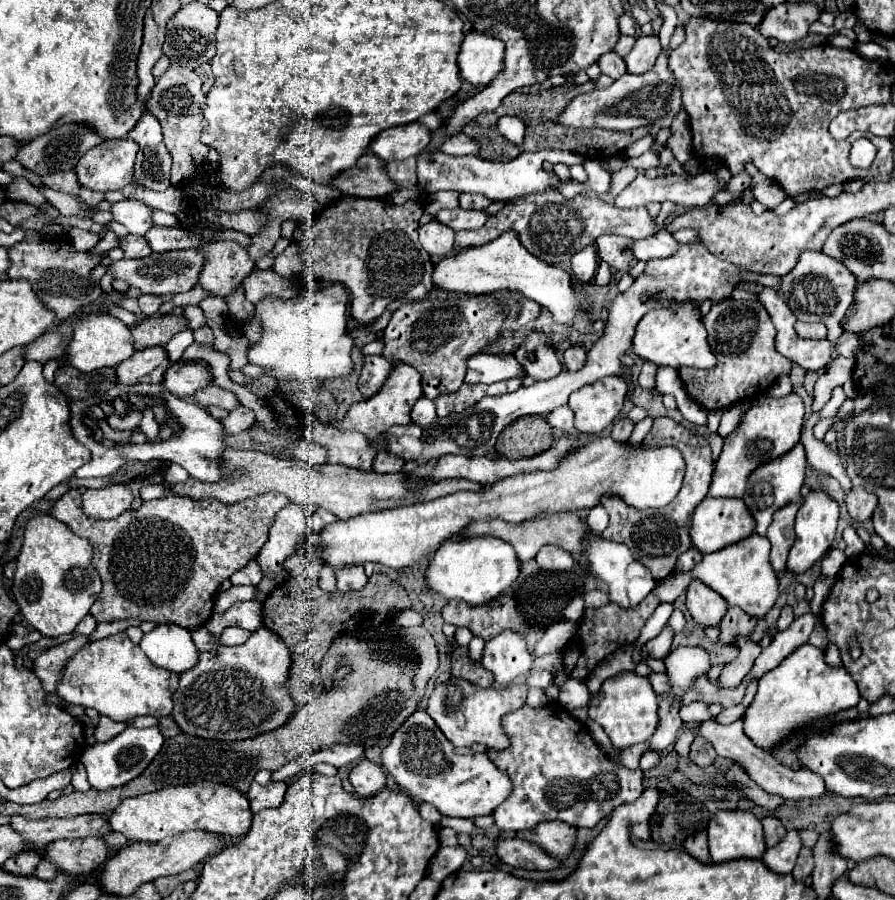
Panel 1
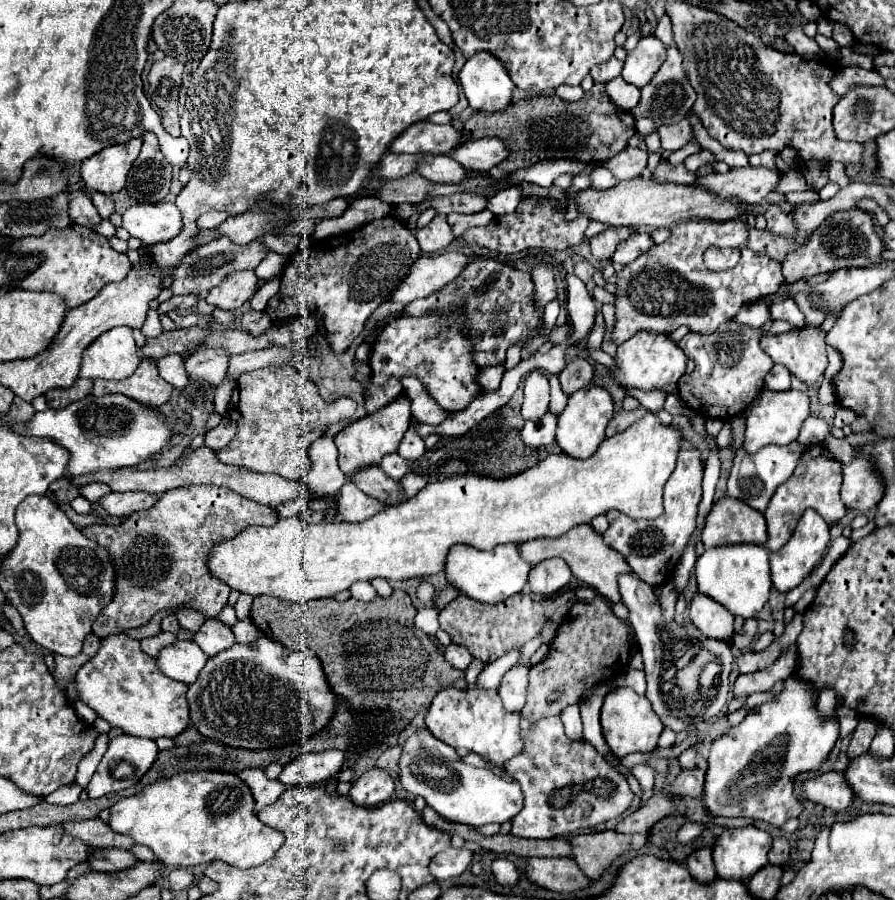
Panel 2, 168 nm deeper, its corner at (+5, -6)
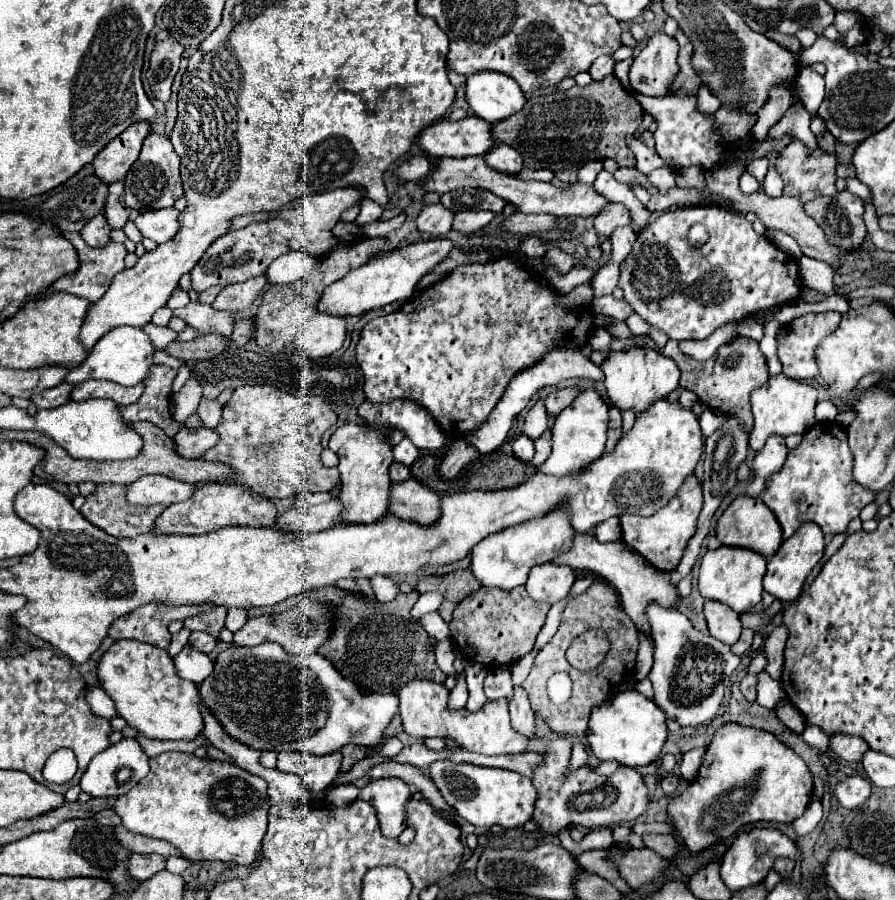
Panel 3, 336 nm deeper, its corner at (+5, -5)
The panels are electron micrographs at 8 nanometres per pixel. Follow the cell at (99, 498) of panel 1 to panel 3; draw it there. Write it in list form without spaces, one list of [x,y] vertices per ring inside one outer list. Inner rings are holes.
[[[143,476],[127,488],[125,496],[127,502],[133,506],[149,506],[149,504],[171,506],[175,502],[187,500],[193,494],[193,490],[195,490],[193,484],[177,482],[167,476]]]

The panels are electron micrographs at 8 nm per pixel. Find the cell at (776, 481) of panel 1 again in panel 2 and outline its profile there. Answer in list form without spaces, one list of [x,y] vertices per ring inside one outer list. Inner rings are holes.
[[[793,441],[789,445],[783,445],[783,447],[767,445],[753,455],[743,451],[743,449],[735,451],[735,463],[733,463],[733,469],[731,469],[731,475],[729,475],[727,495],[735,497],[735,499],[741,499],[747,505],[751,505],[753,509],[763,513],[767,509],[767,503],[769,503],[771,495],[775,493],[775,489],[793,475],[795,467],[797,467],[797,459],[801,457],[803,449],[805,449],[805,445]]]

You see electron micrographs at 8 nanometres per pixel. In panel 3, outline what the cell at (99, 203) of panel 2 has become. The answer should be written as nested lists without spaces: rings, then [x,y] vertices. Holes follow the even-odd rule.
[[[123,182],[109,186],[109,196],[107,196],[103,214],[105,214],[111,228],[123,228],[127,222],[127,216],[129,216],[127,208],[121,202],[121,194],[123,194]]]

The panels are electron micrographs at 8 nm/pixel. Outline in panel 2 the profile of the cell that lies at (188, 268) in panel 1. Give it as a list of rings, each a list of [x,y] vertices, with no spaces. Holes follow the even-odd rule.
[[[229,237],[213,239],[211,243],[201,245],[197,251],[193,251],[193,255],[187,255],[181,261],[181,267],[177,267],[177,271],[173,273],[175,281],[171,285],[171,291],[173,291],[173,295],[189,295],[189,293],[193,293],[193,295],[205,297],[213,287],[217,287],[231,273],[243,271],[243,269],[255,269],[263,261],[263,257],[267,253],[269,253],[269,249],[257,239],[247,243],[247,245],[237,245]]]

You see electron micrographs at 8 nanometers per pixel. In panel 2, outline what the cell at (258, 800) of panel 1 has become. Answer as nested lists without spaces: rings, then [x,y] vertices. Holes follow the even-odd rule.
[[[257,767],[257,769],[243,769],[243,771],[239,773],[239,777],[241,777],[241,779],[249,785],[249,789],[253,791],[253,797],[255,797],[255,801],[257,801],[257,805],[255,805],[257,811],[261,811],[261,807],[273,803],[273,801],[287,789],[287,787],[285,787],[283,783],[279,783],[277,779],[275,779],[275,781],[267,779],[267,777],[265,777],[265,771],[263,771],[261,767]]]

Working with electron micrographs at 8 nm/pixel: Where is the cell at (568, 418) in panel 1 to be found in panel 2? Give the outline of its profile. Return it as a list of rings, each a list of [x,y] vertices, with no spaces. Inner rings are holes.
[[[545,413],[541,423],[525,423],[523,429],[519,431],[521,441],[531,447],[531,449],[541,449],[547,447],[555,441],[555,427],[557,427],[557,417],[551,413]]]

